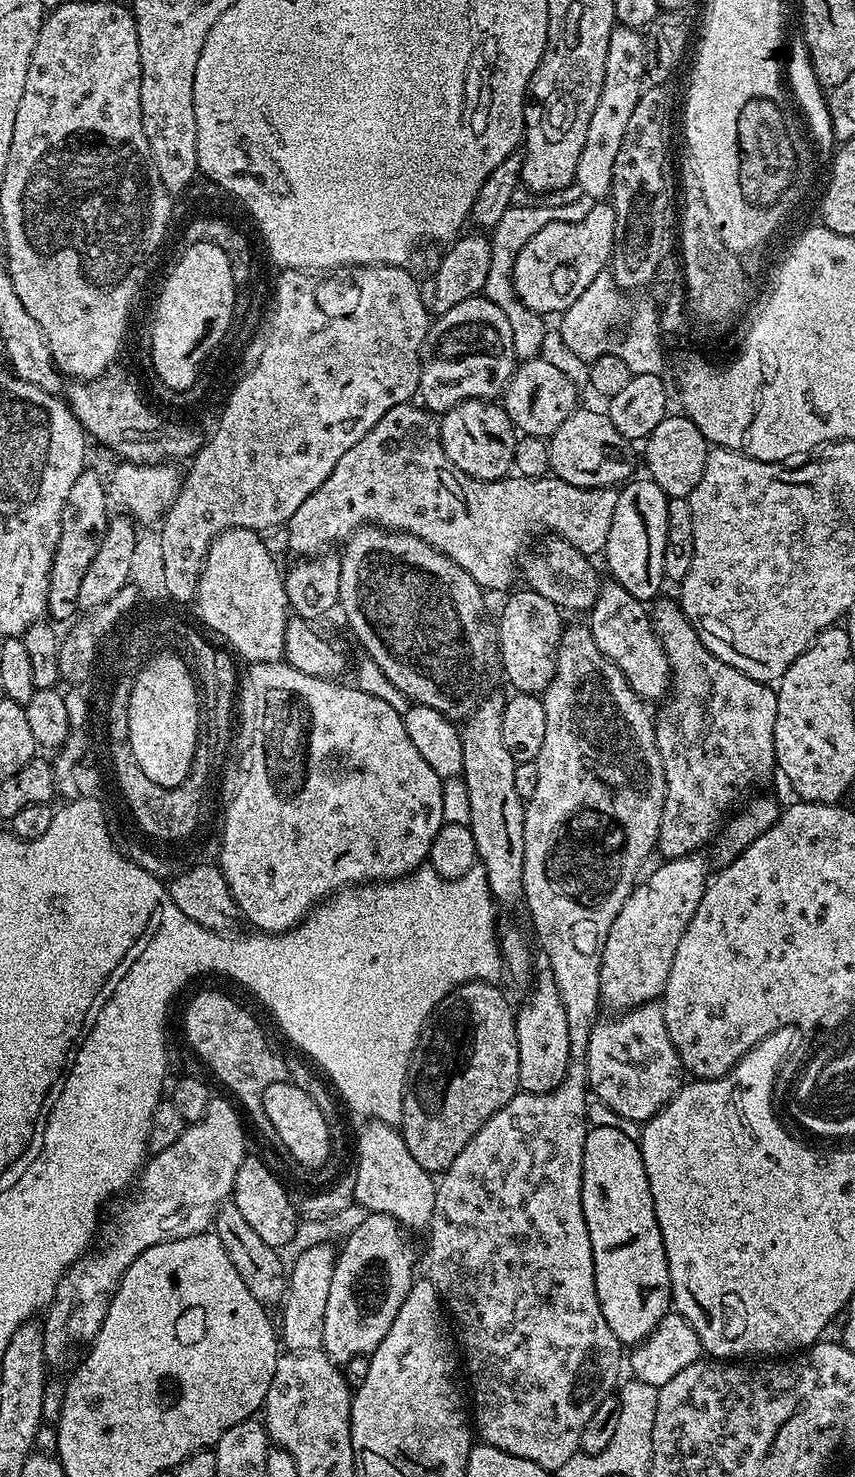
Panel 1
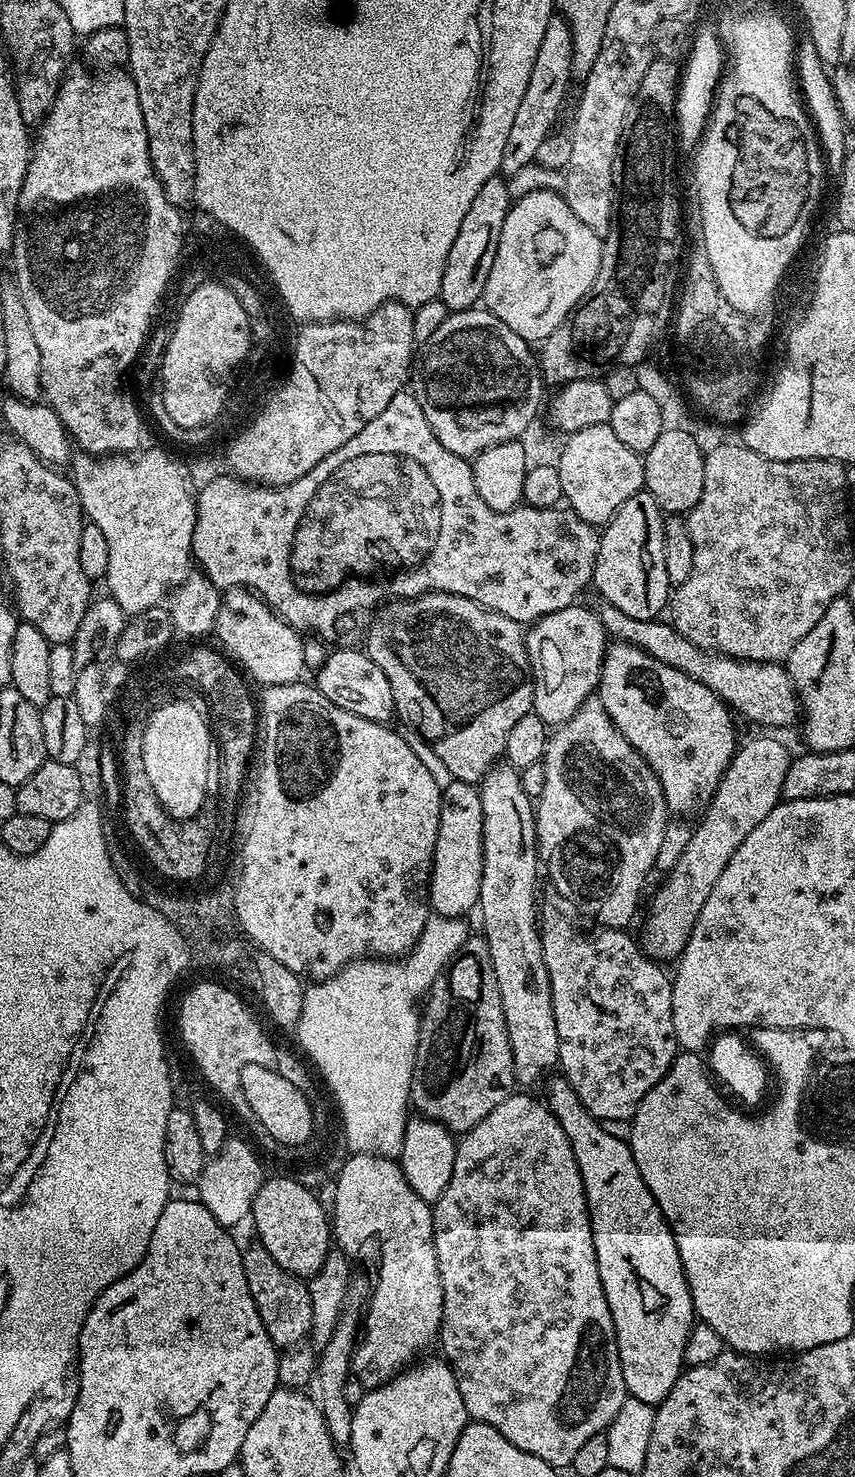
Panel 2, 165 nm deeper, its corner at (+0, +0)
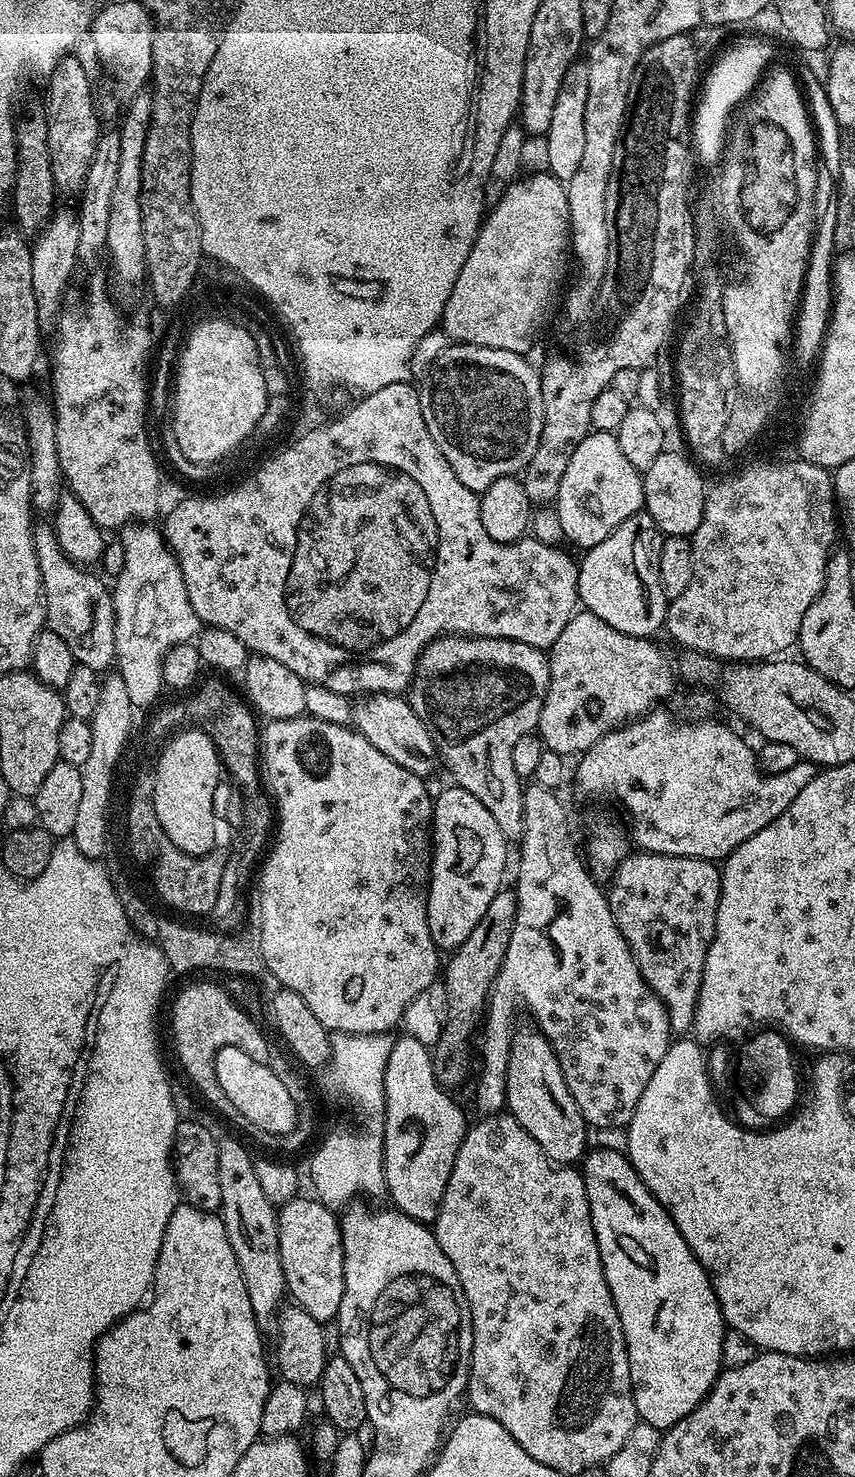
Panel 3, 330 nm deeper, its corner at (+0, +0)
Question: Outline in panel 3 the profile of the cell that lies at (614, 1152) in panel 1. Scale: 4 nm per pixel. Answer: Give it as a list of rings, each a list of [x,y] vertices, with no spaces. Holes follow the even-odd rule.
[[[596,1146],[583,1157],[583,1164],[582,1175],[594,1234],[598,1238],[606,1282],[622,1322],[636,1415],[645,1424],[667,1430],[704,1401],[722,1371],[722,1338],[726,1331],[724,1315],[712,1288],[709,1269],[704,1269],[705,1265],[686,1238],[682,1238],[670,1214],[654,1199],[627,1155],[623,1151]]]

